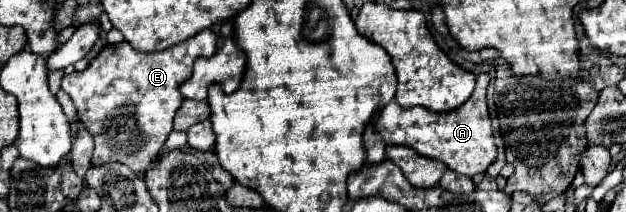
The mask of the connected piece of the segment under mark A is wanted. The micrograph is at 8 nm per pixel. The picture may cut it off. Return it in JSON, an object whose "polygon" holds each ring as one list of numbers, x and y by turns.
{"polygon":[[480,74,476,80,474,94,460,106,460,110,452,110,448,114,430,112,426,108,414,106,414,108,402,108,396,100,392,100,378,116,376,132,386,140,386,144,404,144,408,148,414,148,420,156,434,158,446,164,446,168,464,174,464,176,476,176,486,174,488,168,496,162,496,142,494,142,494,130,488,114,486,104,486,88,490,84,488,74]]}

